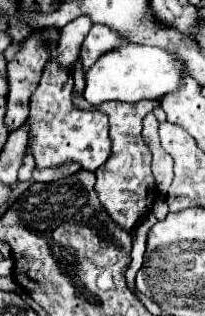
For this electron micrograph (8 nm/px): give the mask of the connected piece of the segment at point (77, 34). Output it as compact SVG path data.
M80 16L60 30L58 48L56 48L56 60L58 60L60 68L70 70L74 66L74 62L78 60L80 46L84 42L86 34L90 32L90 28L92 28L92 22L88 20L88 16Z

